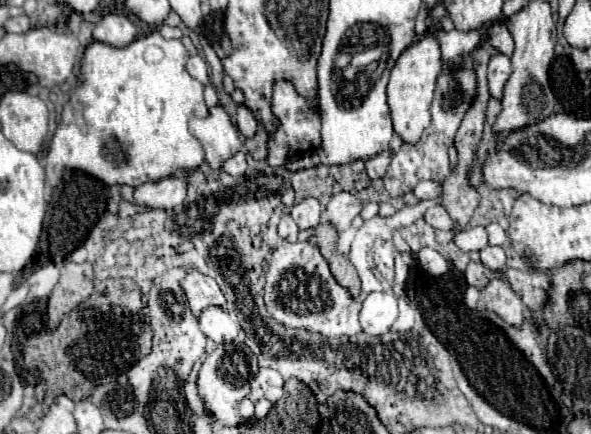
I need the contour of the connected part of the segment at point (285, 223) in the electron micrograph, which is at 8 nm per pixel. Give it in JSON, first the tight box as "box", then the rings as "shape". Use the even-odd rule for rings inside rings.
{"box":[279,214,299,242],"shape":[[[285,214],[279,222],[279,236],[289,240],[289,242],[297,242],[297,234],[299,234],[299,228],[297,224],[293,222],[293,218],[289,214]]]}

